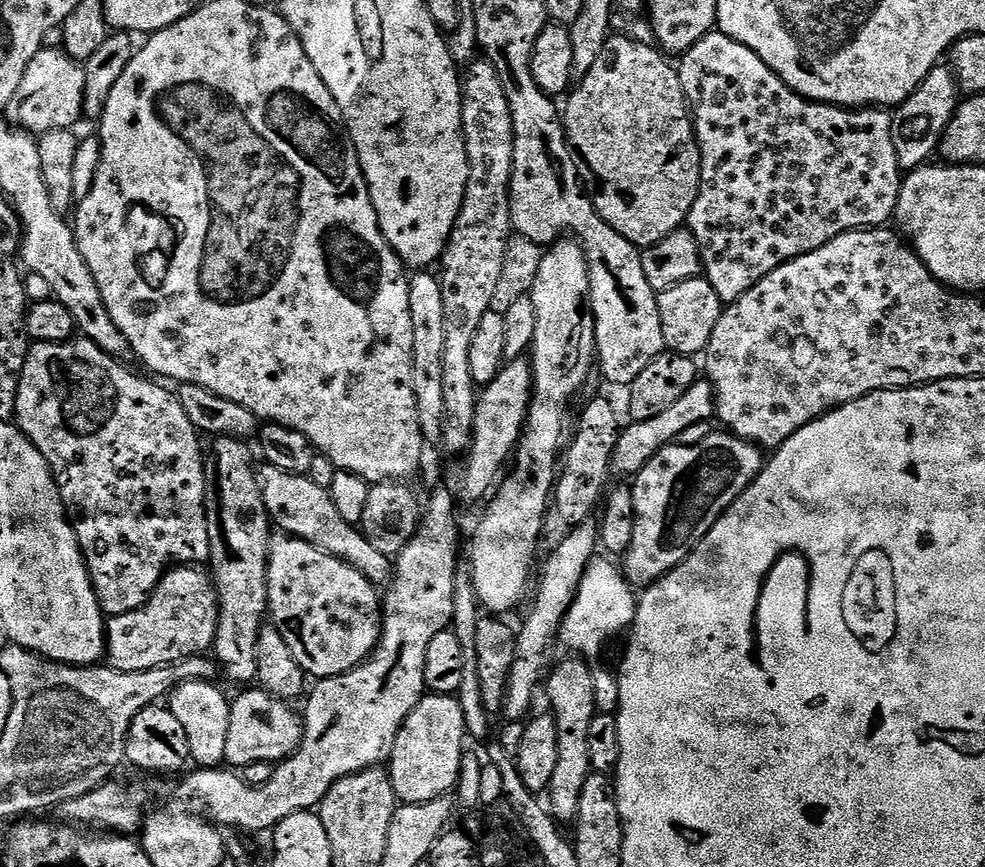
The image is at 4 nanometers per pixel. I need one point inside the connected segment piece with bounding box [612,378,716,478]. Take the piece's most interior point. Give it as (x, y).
(636, 445)

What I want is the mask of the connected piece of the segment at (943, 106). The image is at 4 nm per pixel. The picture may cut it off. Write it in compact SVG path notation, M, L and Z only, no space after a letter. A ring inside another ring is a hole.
M937 66L920 83L918 90L914 90L914 94L910 94L910 98L906 98L906 102L891 113L892 141L901 169L919 168L933 159L944 131L948 128L950 118L956 113L957 103L956 77L947 67Z

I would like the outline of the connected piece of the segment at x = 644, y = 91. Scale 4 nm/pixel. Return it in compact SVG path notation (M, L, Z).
M609 35L594 66L579 77L562 104L564 135L576 157L576 171L593 206L622 238L641 250L685 227L700 189L700 147L692 129L690 105L684 97L680 73L659 47L649 44L628 36Z

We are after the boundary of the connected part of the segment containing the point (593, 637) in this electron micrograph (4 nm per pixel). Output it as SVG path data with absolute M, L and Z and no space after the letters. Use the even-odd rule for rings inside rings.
M594 558L588 563L582 582L578 586L578 594L566 614L560 627L559 643L569 648L569 653L580 658L593 658L608 644L611 636L620 631L631 629L636 617L638 596L633 585L628 583L627 576L619 567L616 568L611 559ZM624 628L624 629L623 629Z

